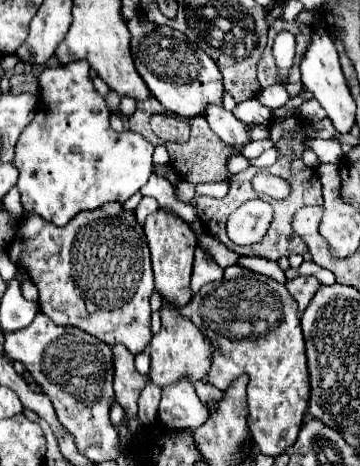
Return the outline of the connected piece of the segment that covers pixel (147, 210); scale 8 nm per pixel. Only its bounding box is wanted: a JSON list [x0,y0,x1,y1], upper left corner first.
[137,198,159,224]

